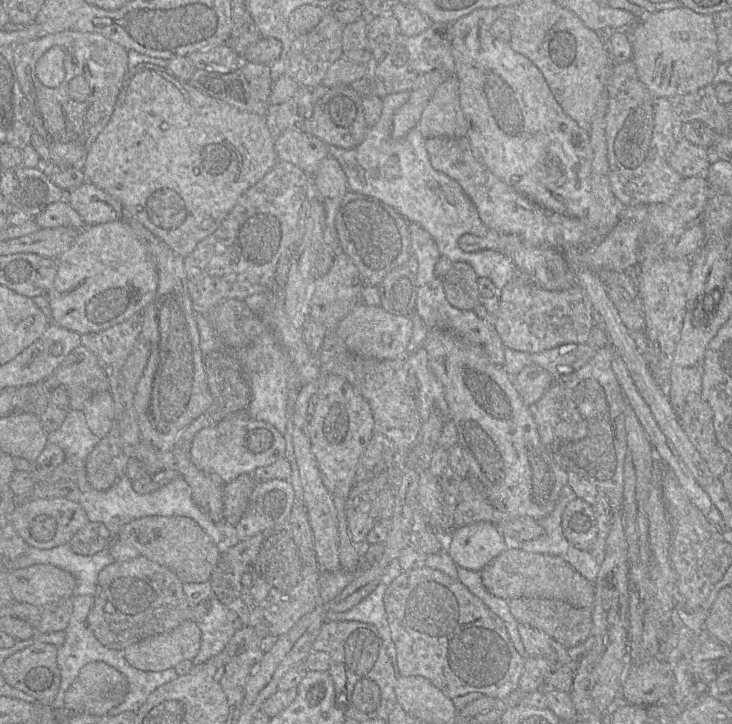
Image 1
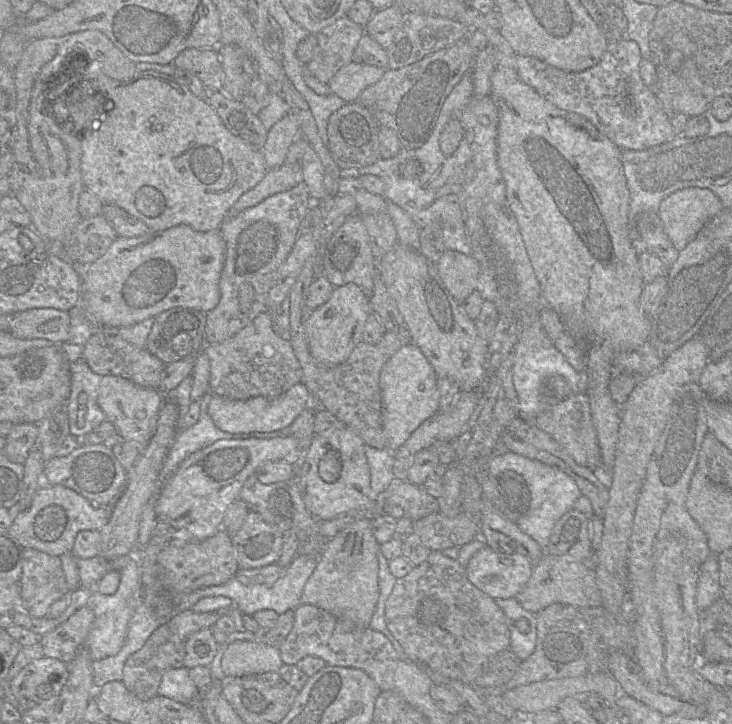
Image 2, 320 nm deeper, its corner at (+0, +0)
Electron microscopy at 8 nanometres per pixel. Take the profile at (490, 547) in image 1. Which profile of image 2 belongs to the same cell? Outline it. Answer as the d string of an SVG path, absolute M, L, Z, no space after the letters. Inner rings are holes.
M485 546L466 566L468 580L492 599L515 598L532 574L533 564L522 554L504 554Z

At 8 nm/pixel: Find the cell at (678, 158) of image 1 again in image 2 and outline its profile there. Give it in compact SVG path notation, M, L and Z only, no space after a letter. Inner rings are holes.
M622 38L608 47L600 62L582 72L566 72L533 57L516 55L517 74L559 109L590 121L621 150L645 150L673 139L676 133L654 92L640 77L642 60L636 42Z

